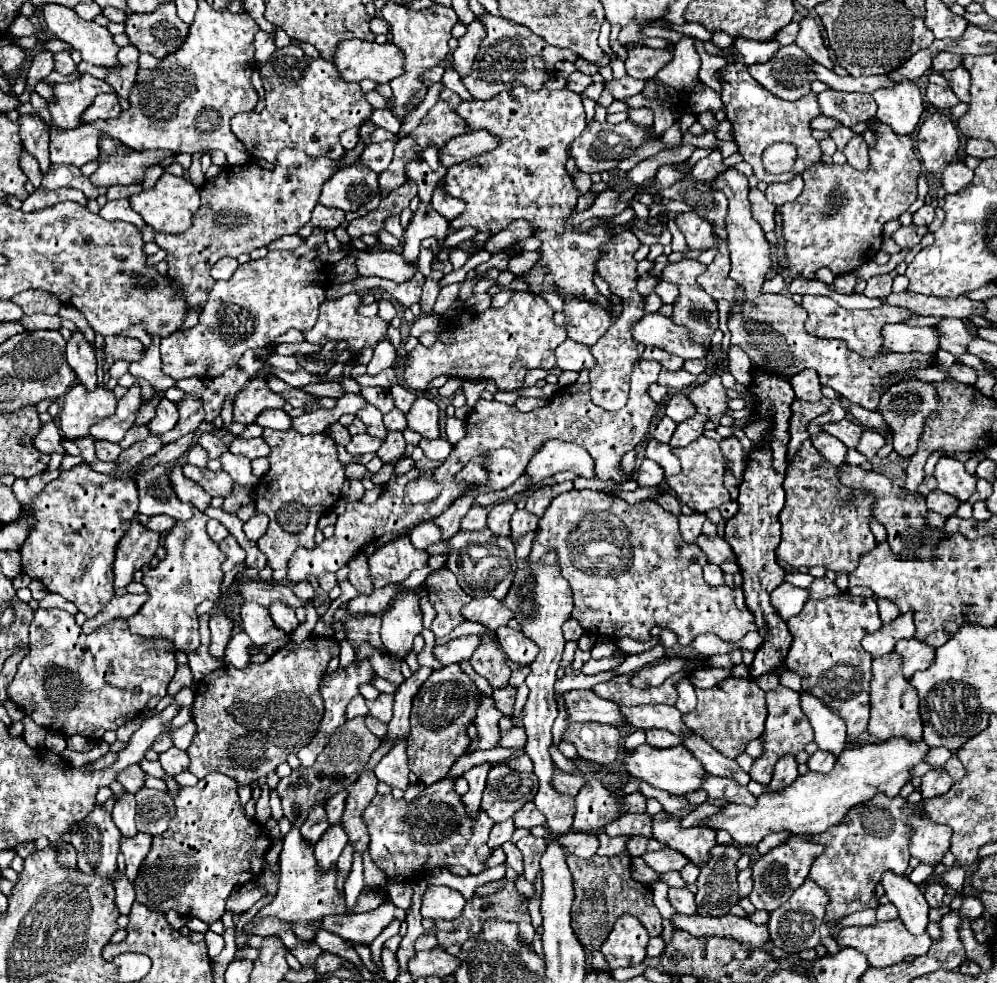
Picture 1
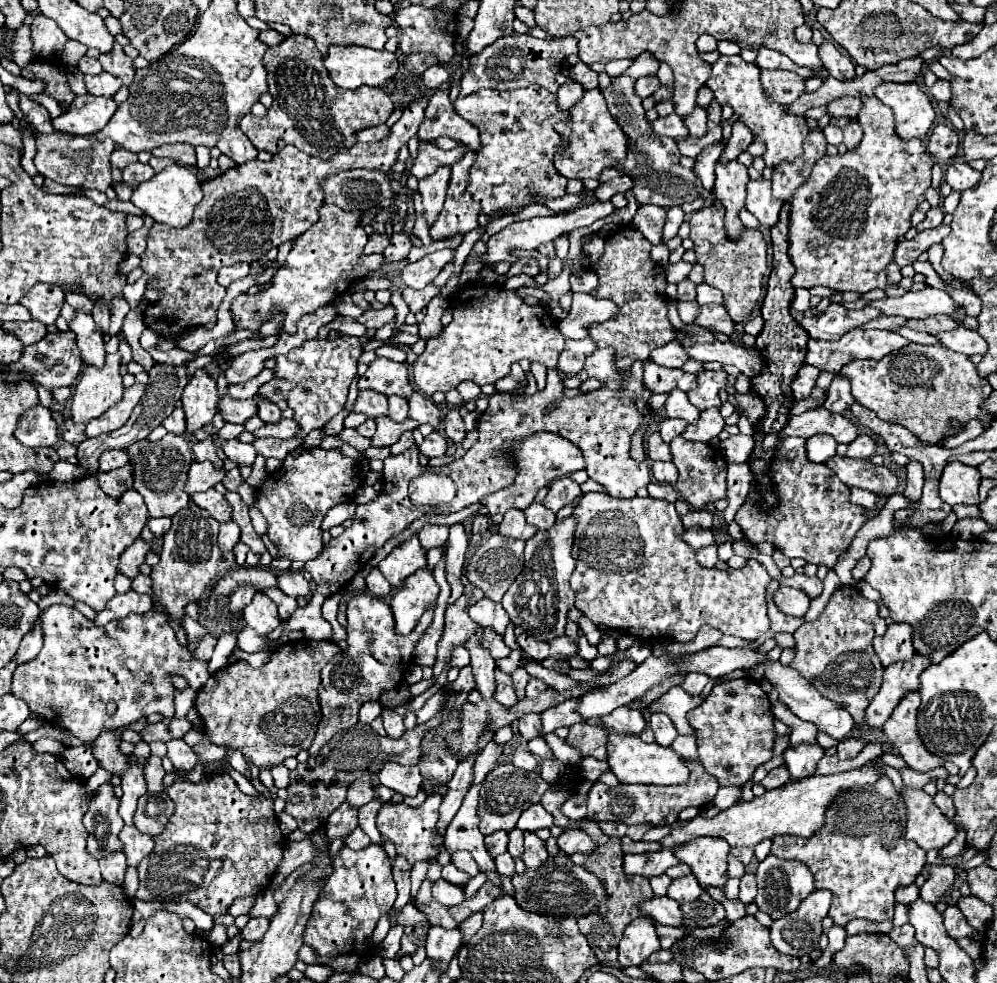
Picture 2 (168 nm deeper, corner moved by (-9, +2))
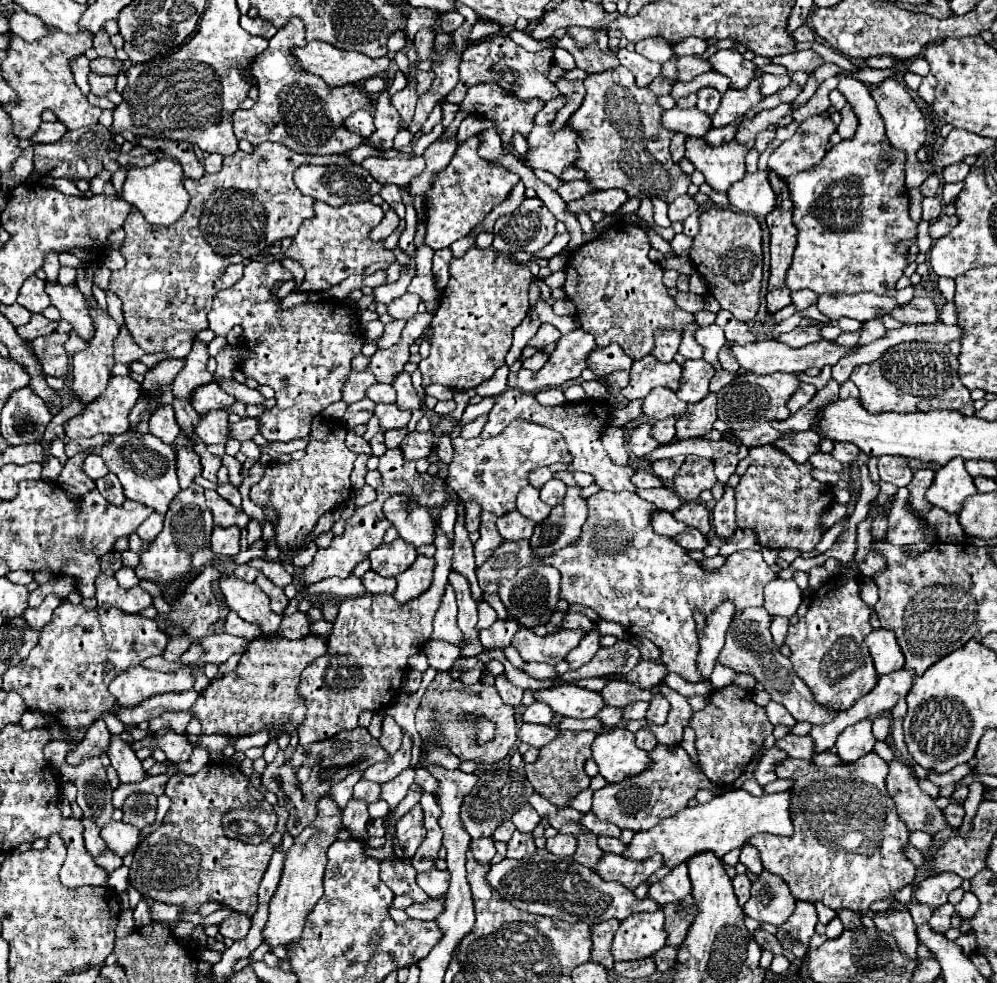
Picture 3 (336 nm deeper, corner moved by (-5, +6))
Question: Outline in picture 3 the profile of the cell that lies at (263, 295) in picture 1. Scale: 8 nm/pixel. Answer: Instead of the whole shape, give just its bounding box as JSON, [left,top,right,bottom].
[285,201,393,291]

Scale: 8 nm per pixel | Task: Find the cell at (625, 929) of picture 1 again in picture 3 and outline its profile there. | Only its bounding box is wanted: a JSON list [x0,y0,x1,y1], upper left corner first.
[611,911,667,961]

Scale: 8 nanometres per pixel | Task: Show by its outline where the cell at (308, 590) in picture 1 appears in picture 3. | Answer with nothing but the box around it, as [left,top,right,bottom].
[251,559,293,587]

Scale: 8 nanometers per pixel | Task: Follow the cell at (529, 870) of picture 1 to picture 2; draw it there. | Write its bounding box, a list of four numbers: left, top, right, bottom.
[521,833,547,869]

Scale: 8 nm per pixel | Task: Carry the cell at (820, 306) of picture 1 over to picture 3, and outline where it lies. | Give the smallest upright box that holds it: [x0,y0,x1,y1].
[779,327,821,347]

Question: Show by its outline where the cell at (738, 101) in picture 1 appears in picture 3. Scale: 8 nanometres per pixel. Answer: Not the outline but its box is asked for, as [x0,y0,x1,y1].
[709,49,755,89]

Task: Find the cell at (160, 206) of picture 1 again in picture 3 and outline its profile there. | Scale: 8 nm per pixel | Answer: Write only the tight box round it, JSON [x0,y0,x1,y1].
[121,159,189,225]

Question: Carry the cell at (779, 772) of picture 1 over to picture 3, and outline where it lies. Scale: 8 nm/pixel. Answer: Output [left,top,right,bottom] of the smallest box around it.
[777,733,813,761]

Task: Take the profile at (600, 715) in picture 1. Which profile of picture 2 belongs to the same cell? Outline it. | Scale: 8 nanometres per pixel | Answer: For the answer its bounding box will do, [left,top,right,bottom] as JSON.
[541,697,585,737]

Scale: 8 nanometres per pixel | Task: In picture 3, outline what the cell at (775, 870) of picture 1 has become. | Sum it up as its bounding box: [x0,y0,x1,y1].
[743,871,795,925]

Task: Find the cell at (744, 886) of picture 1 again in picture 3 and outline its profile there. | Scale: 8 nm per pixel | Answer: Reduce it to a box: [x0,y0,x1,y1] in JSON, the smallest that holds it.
[731,875,751,905]

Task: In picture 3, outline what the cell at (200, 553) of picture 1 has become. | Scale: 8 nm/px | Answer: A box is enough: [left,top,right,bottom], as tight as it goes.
[135,483,215,583]

